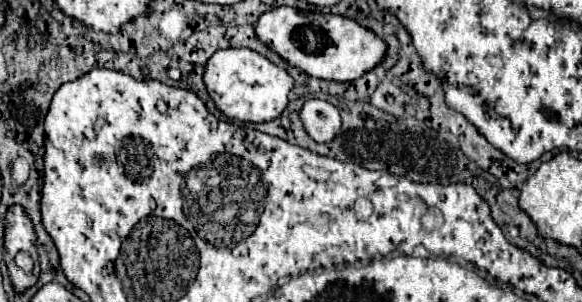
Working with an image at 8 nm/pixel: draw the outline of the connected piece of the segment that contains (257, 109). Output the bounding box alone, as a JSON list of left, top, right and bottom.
[205,48,293,122]

